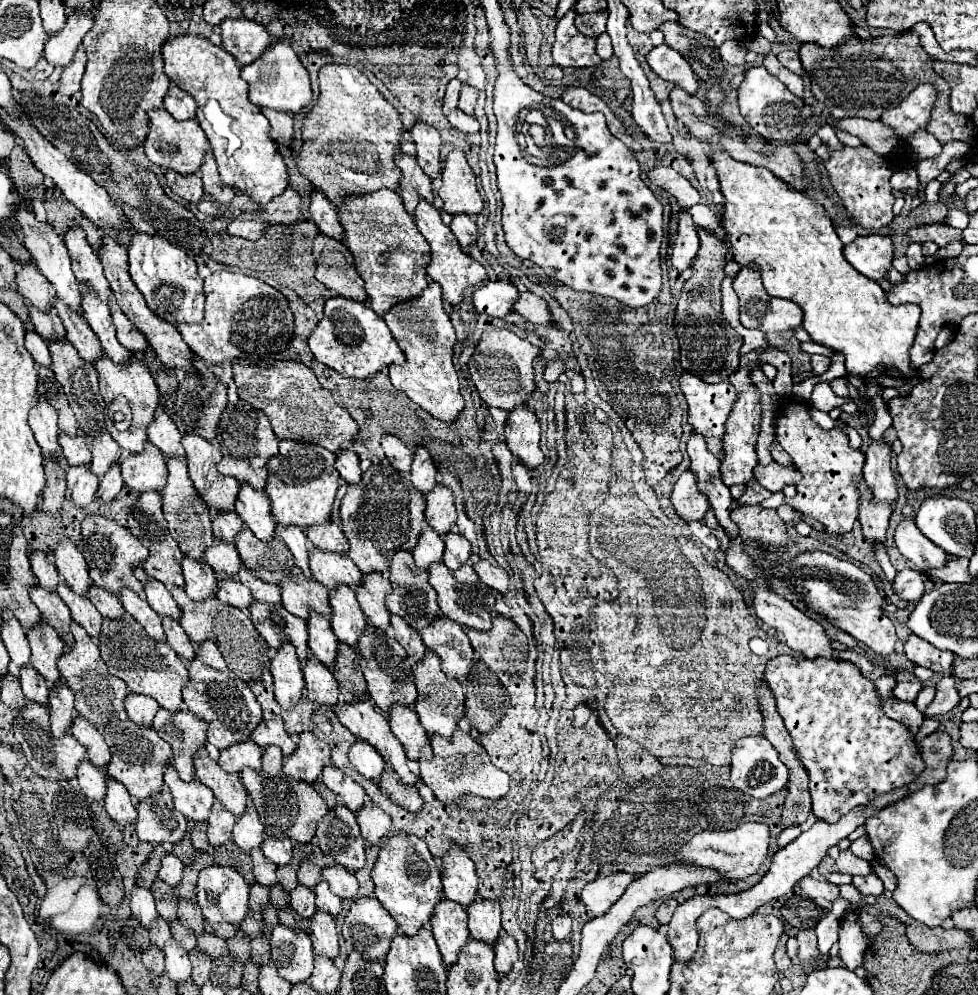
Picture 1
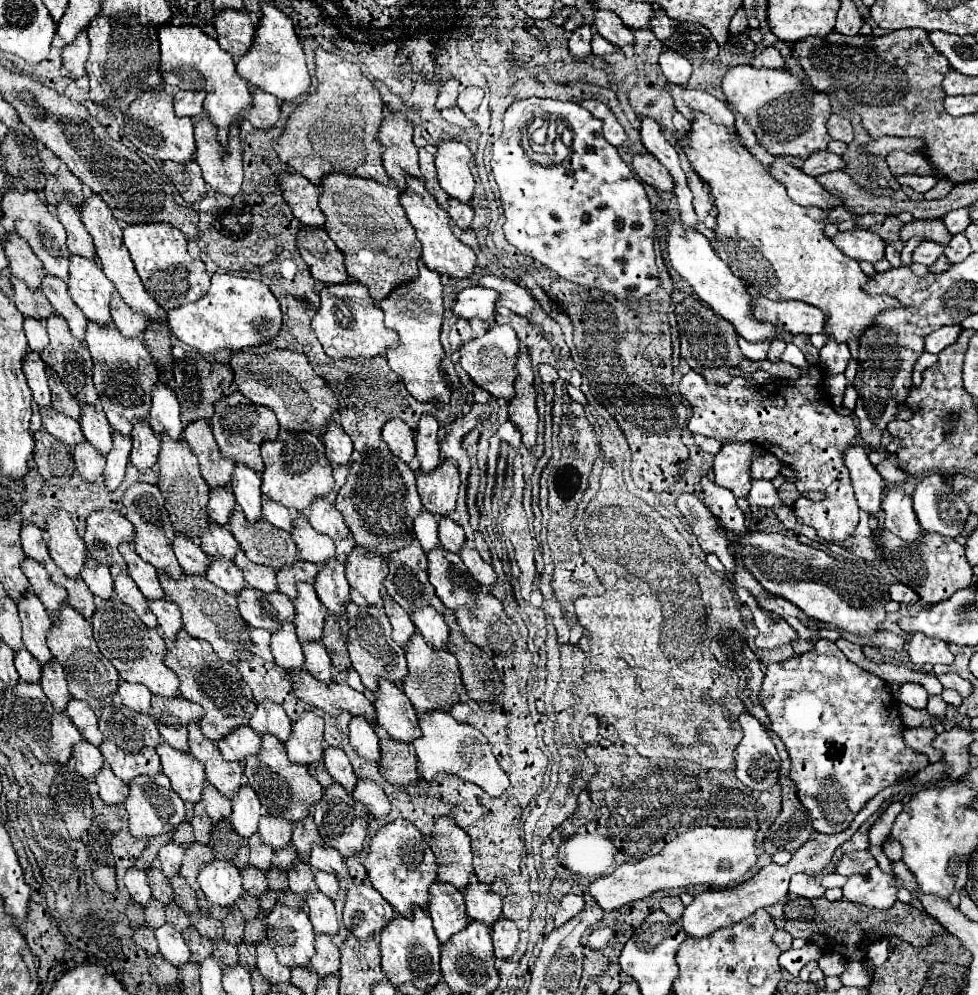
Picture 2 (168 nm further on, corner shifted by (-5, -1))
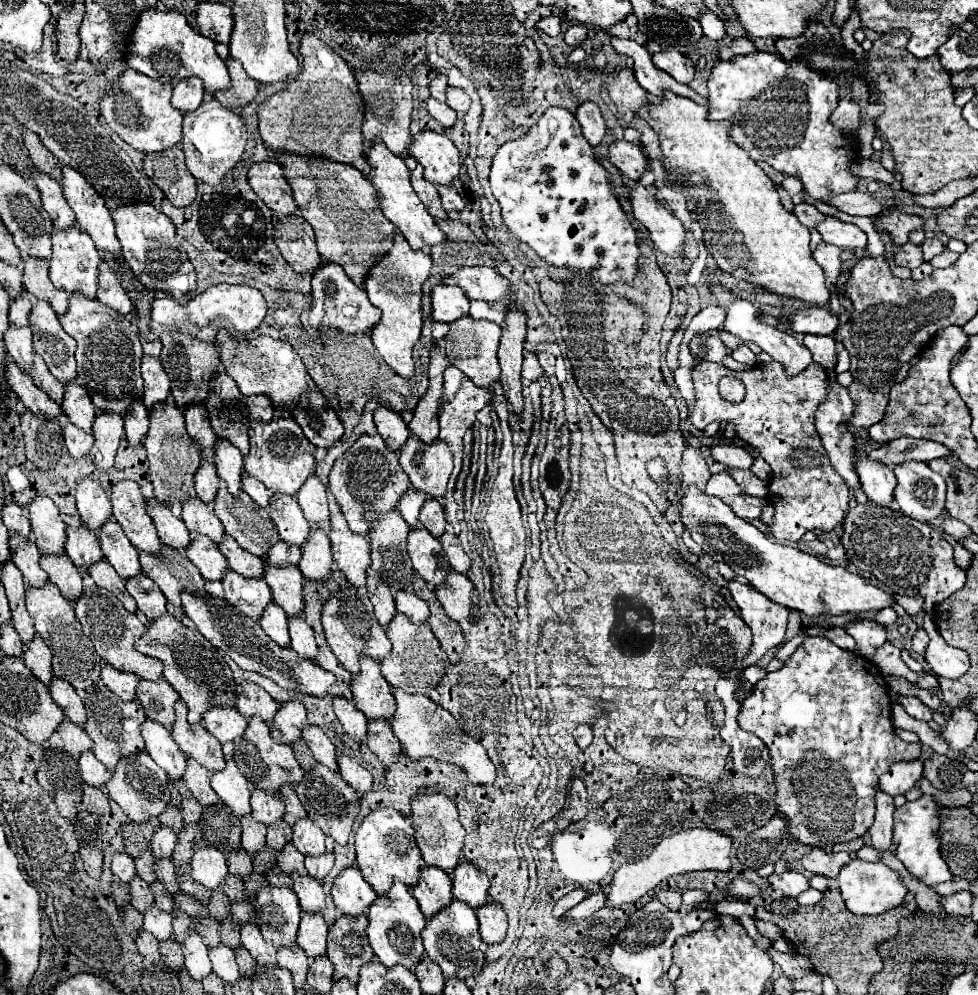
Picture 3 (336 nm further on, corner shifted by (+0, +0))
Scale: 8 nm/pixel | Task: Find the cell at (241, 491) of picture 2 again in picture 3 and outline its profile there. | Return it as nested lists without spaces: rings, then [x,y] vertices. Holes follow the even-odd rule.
[[[218,439],[214,447],[214,465],[218,469],[218,477],[226,483],[228,491],[238,493],[240,487],[240,477],[242,477],[242,453],[238,447],[234,447],[228,439]]]

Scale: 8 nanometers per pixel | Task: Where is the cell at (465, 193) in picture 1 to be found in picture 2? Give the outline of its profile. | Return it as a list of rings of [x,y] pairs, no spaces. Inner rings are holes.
[[[449,140],[437,146],[435,166],[441,188],[455,200],[469,204],[475,194],[475,178],[469,170],[471,152],[465,144]]]

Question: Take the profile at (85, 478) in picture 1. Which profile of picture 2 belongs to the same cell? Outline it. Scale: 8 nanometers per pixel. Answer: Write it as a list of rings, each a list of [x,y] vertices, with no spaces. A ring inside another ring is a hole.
[[[87,442],[87,444],[79,444],[75,448],[73,460],[77,464],[77,472],[81,474],[81,478],[89,484],[95,484],[101,480],[103,472],[105,472],[105,458]]]

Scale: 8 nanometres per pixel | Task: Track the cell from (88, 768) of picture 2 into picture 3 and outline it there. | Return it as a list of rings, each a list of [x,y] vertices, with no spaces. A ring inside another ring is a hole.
[[[64,719],[64,723],[60,723],[56,731],[64,739],[64,749],[74,757],[80,757],[80,751],[90,751],[92,749],[92,739],[88,737],[88,733],[80,725]]]

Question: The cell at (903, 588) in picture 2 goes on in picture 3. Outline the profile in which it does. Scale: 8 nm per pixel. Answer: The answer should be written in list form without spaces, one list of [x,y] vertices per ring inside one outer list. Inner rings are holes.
[[[914,595],[914,597],[896,597],[898,599],[898,605],[904,607],[904,611],[914,617],[918,613],[924,611],[924,597],[922,595]]]

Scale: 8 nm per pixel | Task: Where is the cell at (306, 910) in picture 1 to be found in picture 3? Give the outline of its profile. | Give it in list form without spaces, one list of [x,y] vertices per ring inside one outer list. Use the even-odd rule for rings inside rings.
[[[286,843],[278,853],[278,865],[286,873],[292,873],[292,871],[298,871],[300,875],[308,873],[304,867],[304,855],[296,847],[292,847],[292,843]]]

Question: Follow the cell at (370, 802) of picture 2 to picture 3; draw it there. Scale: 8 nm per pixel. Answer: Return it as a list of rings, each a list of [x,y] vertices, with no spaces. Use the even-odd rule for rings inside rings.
[[[338,753],[336,761],[338,761],[338,773],[350,783],[352,789],[362,791],[362,793],[370,791],[370,787],[372,787],[372,775],[362,765],[358,765],[356,761],[352,761],[350,757],[346,757],[342,753]]]

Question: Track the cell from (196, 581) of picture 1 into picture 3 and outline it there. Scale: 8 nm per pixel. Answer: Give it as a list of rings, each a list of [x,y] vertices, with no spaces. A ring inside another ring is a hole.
[[[146,497],[146,513],[152,517],[158,537],[162,543],[182,551],[190,543],[190,533],[180,517],[176,517],[168,503],[158,501],[156,497]]]

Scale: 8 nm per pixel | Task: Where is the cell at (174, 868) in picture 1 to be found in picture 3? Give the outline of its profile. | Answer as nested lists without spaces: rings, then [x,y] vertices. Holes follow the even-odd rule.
[[[160,827],[152,839],[150,839],[150,845],[152,845],[152,853],[156,859],[162,859],[162,857],[170,857],[174,847],[176,847],[176,833],[168,827]]]

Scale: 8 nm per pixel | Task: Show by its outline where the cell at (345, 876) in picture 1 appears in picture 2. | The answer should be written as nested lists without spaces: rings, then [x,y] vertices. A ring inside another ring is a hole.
[[[313,846],[311,850],[311,862],[313,868],[323,870],[323,872],[331,872],[335,874],[339,880],[349,878],[349,868],[345,864],[345,860],[341,858],[341,854],[329,846]]]

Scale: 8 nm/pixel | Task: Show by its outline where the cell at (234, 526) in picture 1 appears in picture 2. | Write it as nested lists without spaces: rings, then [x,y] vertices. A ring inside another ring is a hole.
[[[217,488],[211,490],[211,498],[207,504],[209,510],[209,520],[227,526],[233,510],[235,510],[235,500],[233,500],[233,492],[231,488]]]

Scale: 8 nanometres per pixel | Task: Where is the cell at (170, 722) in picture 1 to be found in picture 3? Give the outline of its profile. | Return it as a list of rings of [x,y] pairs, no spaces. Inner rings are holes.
[[[160,677],[156,681],[140,679],[136,687],[136,695],[140,705],[146,711],[148,719],[156,719],[164,727],[172,727],[176,715],[174,715],[174,703],[180,699],[176,691],[170,687],[170,683]]]

